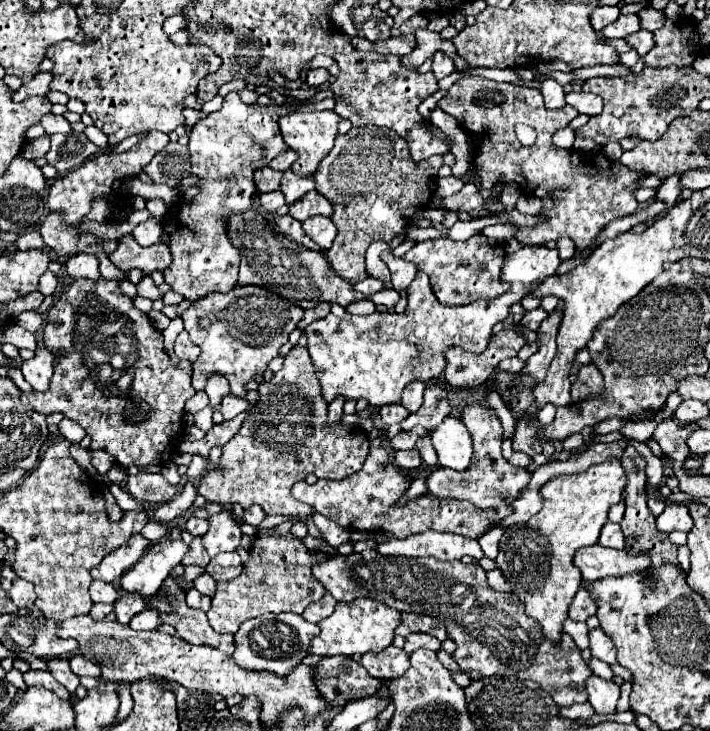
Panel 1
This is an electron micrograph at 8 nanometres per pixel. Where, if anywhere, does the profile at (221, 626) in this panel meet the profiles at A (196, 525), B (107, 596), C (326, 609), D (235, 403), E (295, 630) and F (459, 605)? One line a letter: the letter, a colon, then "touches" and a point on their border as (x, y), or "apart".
A: apart
B: apart
C: touches (313, 602)
D: apart
E: touches (266, 614)
F: touches (315, 576)

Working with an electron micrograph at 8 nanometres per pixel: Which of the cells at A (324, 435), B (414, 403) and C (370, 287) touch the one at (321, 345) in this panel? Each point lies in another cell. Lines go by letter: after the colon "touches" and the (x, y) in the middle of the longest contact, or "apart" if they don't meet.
A: touches (316, 375)
B: touches (407, 385)
C: apart

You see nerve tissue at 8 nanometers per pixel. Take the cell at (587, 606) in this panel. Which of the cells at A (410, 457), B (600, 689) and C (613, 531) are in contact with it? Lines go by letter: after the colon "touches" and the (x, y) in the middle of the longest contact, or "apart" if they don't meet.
A: apart
B: apart
C: apart

